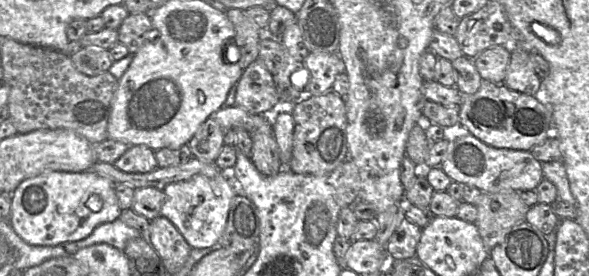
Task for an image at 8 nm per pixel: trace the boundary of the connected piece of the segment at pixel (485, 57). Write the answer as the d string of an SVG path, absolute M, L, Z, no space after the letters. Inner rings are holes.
M493 46L481 52L474 64L483 81L504 84L510 58L510 47Z

